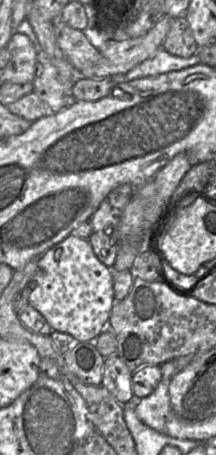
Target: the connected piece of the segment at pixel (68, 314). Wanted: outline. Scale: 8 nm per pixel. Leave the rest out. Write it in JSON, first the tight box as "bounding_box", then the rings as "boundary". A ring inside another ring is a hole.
{"bounding_box":[26,234,116,342],"boundary":[[[70,234],[40,255],[26,286],[29,290],[28,305],[44,316],[52,330],[67,333],[79,342],[88,342],[108,326],[116,302],[114,273],[99,261],[89,240]]]}

